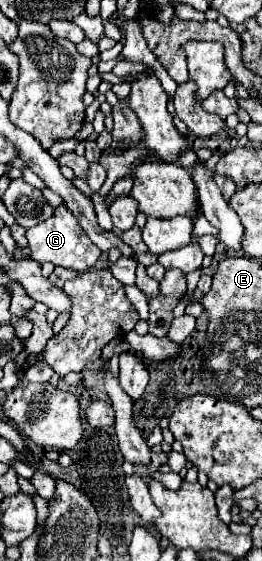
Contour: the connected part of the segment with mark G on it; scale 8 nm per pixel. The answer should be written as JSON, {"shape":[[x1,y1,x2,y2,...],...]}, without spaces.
{"shape":[[58,206,52,220,44,220,38,226,28,228,26,240,28,240,28,246,30,246,30,258,32,260,36,260,40,264,52,262,54,266,70,268,70,270,76,270,76,272,90,270,100,256,100,250,96,248,96,244,92,244,92,240,86,236,82,226,78,224,76,216,66,206]]}

